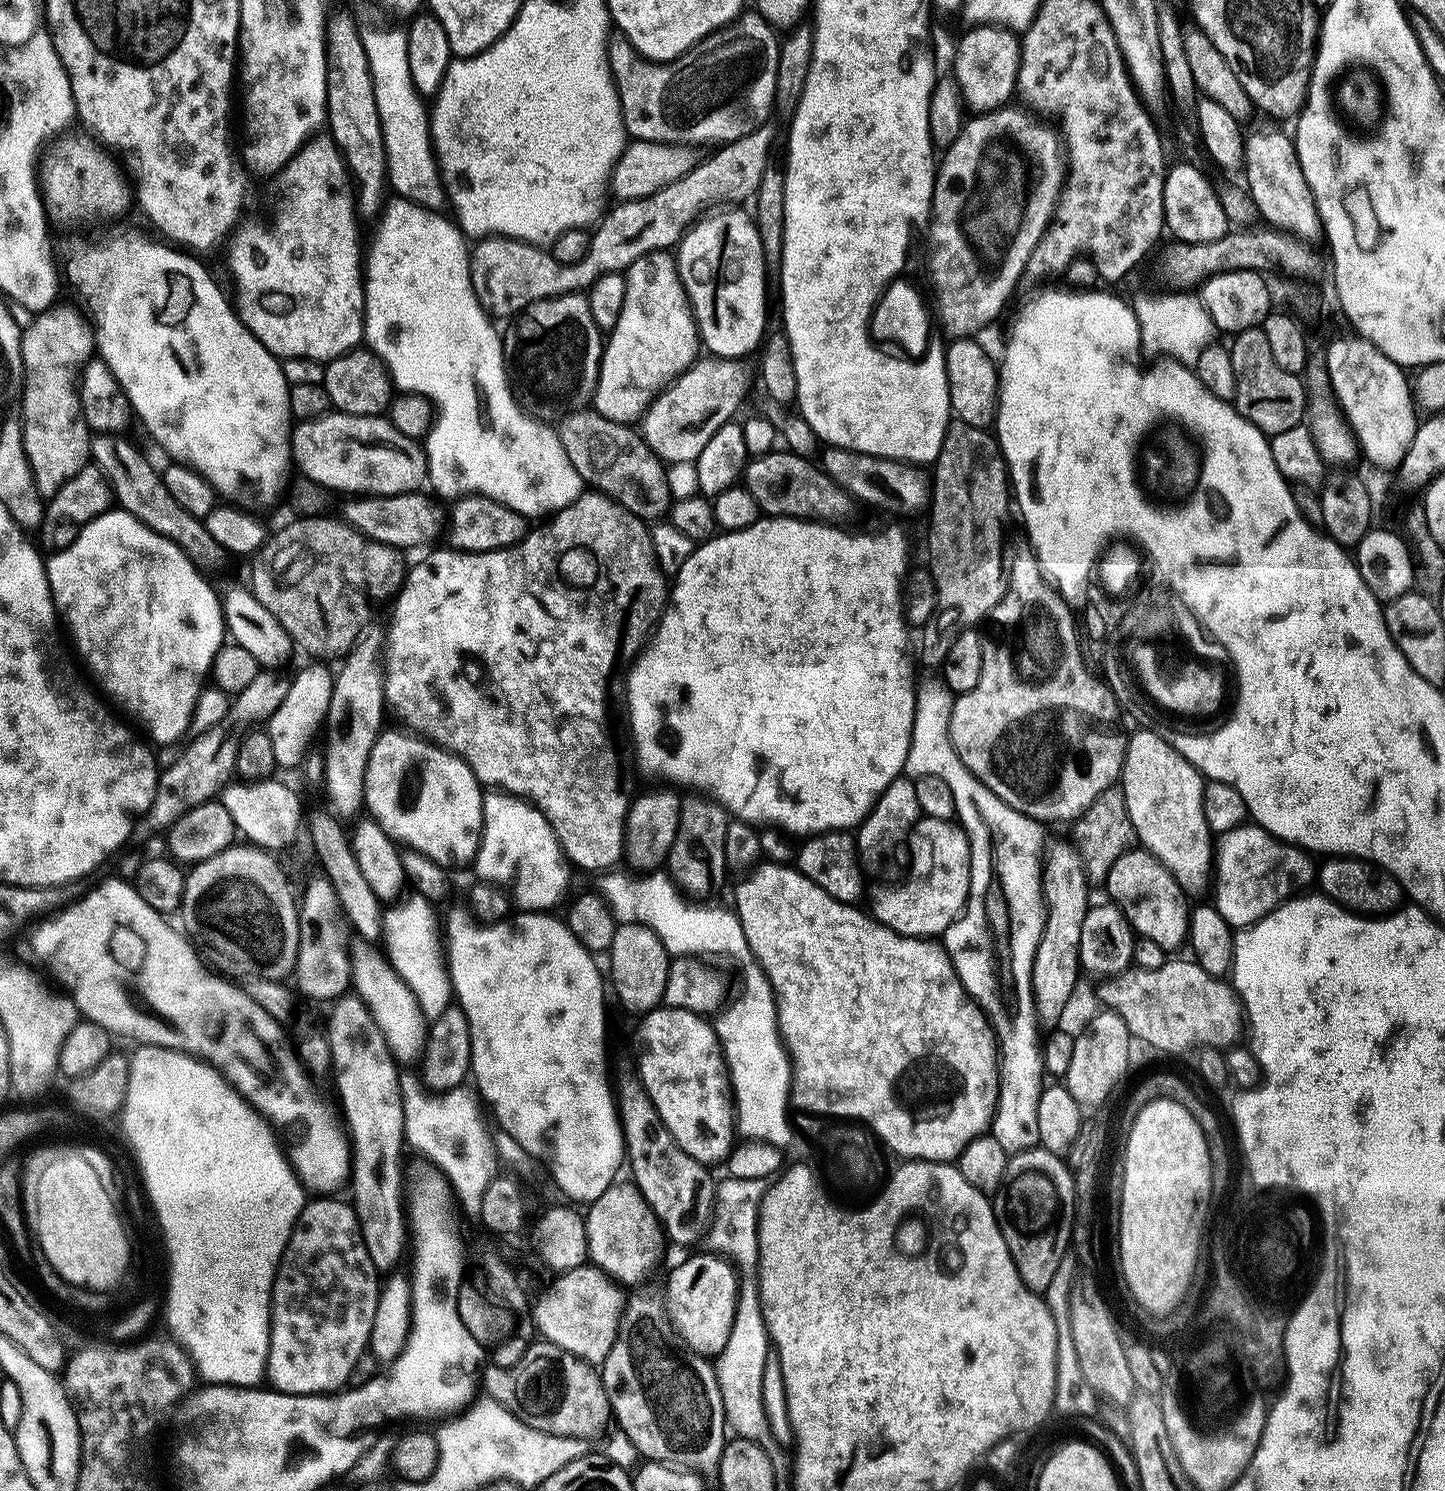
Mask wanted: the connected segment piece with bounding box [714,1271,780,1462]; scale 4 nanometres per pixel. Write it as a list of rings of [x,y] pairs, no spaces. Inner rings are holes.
[[[753,1271],[740,1272],[736,1285],[736,1309],[734,1322],[730,1326],[730,1338],[726,1346],[715,1357],[714,1367],[718,1380],[718,1390],[722,1394],[724,1418],[729,1429],[737,1437],[754,1440],[768,1452],[772,1461],[779,1461],[780,1448],[772,1437],[772,1428],[768,1425],[768,1416],[764,1413],[764,1363],[770,1360],[770,1341],[768,1328],[764,1324],[764,1315],[760,1310],[758,1289],[760,1277]]]

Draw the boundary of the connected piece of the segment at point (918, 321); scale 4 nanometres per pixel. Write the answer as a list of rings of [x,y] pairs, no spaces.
[[[907,271],[892,272],[892,276],[882,281],[883,294],[873,295],[864,320],[869,324],[868,341],[871,344],[884,346],[889,340],[900,347],[898,349],[900,359],[909,360],[911,364],[924,364],[924,360],[930,359],[932,352],[944,350],[946,344],[936,332],[937,337],[932,333],[932,324],[928,321],[928,308],[924,305],[923,298],[916,293],[916,288],[908,275]]]

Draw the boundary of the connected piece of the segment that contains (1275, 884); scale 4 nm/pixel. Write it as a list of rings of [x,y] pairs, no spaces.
[[[1245,822],[1229,832],[1219,833],[1214,844],[1214,907],[1231,929],[1248,928],[1280,907],[1293,894],[1307,889],[1304,887],[1311,880],[1313,883],[1318,868],[1315,863],[1312,865],[1311,859],[1313,860],[1313,857],[1305,849],[1298,848],[1295,844],[1287,844],[1285,840],[1270,835],[1265,828],[1252,822]]]

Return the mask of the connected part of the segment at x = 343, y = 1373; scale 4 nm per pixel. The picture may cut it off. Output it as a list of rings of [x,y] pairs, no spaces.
[[[312,1199],[305,1203],[295,1228],[288,1235],[276,1276],[272,1280],[266,1380],[272,1383],[269,1385],[275,1391],[291,1396],[332,1394],[349,1383],[347,1380],[351,1378],[360,1355],[368,1348],[378,1299],[377,1277],[366,1254],[364,1239],[360,1236],[355,1208],[347,1199]]]

